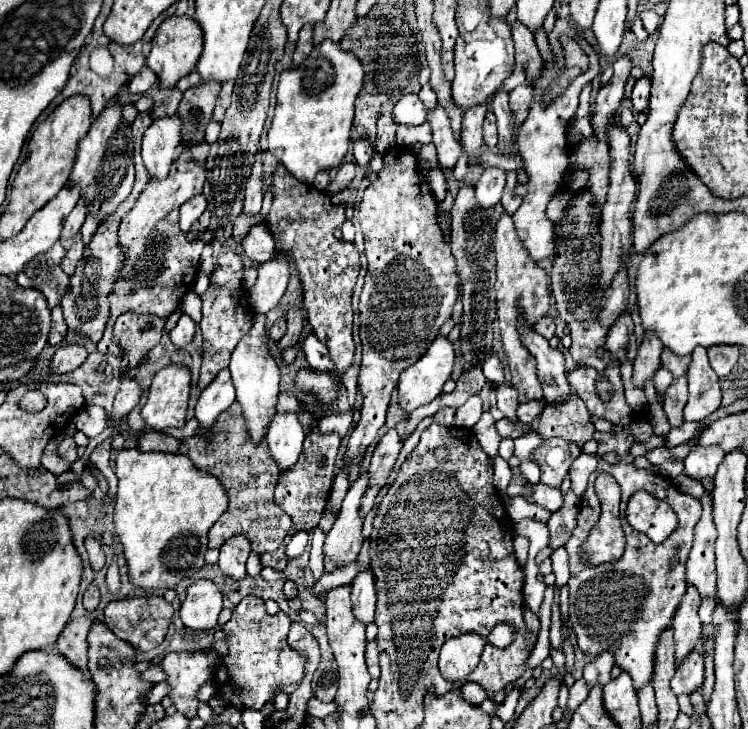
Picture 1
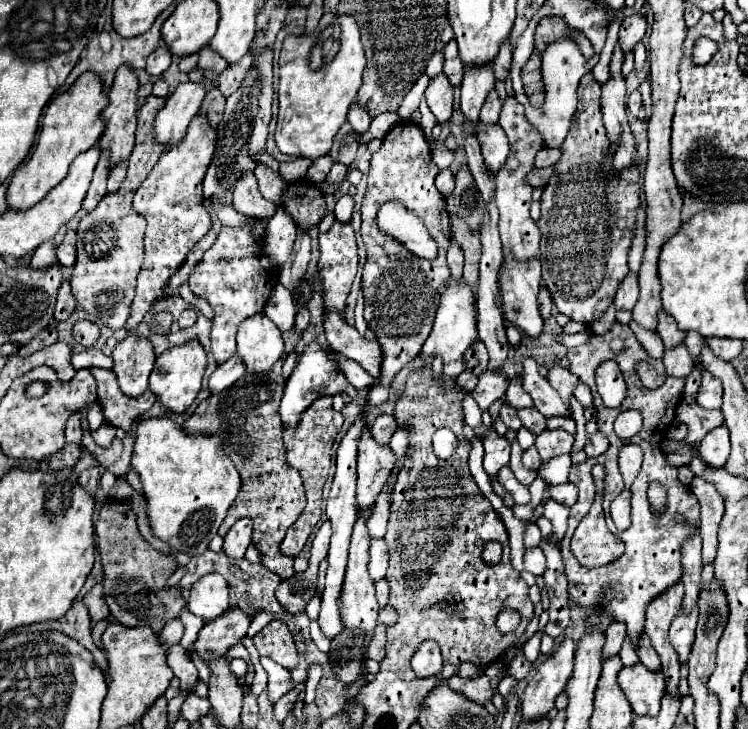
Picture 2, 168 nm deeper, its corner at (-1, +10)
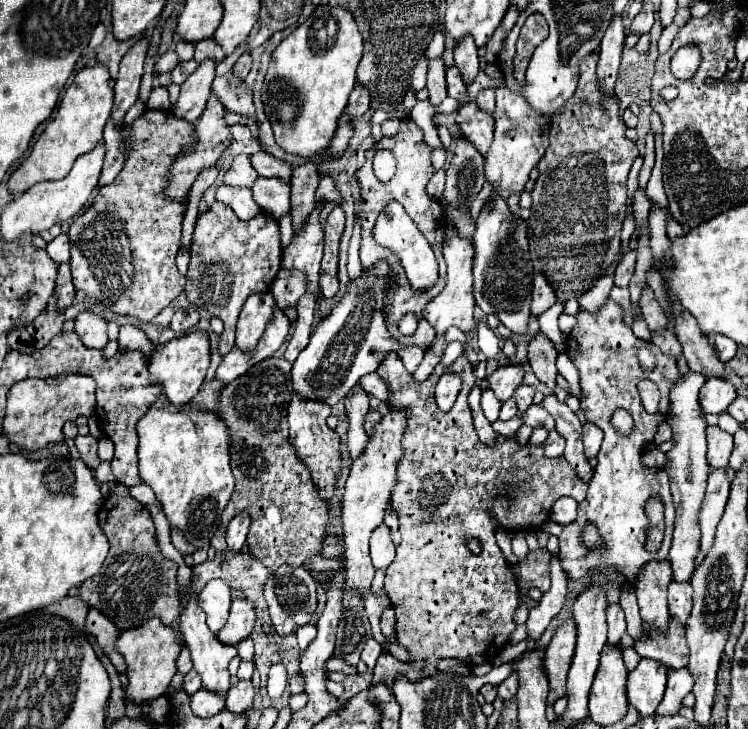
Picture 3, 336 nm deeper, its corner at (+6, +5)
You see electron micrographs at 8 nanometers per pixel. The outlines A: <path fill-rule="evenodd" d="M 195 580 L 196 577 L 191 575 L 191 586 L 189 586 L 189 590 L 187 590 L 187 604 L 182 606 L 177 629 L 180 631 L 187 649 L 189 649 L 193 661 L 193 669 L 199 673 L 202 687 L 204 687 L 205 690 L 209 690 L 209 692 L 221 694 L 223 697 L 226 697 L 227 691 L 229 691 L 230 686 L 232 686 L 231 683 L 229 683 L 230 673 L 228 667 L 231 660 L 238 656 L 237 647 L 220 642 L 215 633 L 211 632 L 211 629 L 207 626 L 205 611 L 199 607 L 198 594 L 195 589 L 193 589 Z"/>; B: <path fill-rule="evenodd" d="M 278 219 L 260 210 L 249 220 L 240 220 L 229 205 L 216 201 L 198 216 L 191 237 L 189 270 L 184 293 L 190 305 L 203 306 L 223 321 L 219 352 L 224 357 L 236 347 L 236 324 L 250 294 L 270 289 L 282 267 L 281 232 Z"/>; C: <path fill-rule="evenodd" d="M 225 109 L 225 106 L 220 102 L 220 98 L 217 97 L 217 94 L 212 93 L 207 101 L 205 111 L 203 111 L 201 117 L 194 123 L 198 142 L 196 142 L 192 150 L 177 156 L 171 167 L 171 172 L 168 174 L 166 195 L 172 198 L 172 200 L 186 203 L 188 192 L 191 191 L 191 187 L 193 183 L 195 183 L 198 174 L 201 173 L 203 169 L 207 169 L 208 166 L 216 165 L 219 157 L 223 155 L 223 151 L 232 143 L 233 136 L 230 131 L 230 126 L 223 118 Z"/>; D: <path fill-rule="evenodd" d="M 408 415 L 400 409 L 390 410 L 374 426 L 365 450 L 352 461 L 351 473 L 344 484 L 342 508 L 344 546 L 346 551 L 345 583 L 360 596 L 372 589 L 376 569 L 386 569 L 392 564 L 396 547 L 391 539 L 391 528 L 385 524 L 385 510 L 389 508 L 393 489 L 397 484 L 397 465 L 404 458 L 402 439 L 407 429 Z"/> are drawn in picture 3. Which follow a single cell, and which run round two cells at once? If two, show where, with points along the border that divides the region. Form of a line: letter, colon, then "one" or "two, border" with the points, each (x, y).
A: one
B: one
C: one
D: two, border (383, 523), (371, 533), (369, 538), (369, 556), (372, 565), (376, 568)

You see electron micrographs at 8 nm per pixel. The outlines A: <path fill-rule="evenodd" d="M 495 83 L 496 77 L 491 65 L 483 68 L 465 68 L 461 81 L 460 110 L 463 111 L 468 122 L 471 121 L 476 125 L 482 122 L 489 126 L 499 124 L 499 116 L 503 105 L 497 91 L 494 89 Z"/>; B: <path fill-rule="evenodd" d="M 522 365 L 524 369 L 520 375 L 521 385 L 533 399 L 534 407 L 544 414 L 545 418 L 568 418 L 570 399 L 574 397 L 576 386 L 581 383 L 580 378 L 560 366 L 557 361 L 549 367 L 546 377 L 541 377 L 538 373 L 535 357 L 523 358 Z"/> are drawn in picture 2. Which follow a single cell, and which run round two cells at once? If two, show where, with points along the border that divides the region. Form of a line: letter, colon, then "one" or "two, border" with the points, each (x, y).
A: two, border (494, 90), (486, 96), (483, 102), (479, 111), (479, 121)
B: two, border (545, 377), (547, 382), (556, 391), (560, 400), (567, 407)

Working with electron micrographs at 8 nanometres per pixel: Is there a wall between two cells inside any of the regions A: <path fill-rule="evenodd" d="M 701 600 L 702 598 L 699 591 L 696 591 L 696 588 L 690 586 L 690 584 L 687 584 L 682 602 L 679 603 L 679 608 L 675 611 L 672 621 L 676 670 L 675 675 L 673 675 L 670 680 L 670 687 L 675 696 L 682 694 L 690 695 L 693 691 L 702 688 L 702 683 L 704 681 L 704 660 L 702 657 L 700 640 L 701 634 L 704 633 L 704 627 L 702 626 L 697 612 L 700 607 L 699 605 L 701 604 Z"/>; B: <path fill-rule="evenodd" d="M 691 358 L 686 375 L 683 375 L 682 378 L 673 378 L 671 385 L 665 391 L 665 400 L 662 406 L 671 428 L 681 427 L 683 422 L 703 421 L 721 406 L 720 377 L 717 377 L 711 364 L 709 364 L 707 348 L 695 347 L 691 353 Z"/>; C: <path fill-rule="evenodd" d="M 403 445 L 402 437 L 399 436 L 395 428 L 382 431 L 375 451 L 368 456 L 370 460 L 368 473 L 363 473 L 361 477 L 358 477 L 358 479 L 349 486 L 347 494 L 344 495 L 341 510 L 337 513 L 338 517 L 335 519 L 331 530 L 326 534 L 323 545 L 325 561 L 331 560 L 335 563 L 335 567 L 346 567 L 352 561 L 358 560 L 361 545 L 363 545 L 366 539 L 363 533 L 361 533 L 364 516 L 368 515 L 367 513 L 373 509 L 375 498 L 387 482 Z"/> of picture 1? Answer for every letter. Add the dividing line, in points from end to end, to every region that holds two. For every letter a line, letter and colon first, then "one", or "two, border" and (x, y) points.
A: two, border (700, 643), (687, 654), (676, 666)
B: two, border (686, 375), (687, 400), (683, 408), (684, 421)
C: two, border (368, 473), (367, 487), (359, 506), (359, 511), (364, 515)

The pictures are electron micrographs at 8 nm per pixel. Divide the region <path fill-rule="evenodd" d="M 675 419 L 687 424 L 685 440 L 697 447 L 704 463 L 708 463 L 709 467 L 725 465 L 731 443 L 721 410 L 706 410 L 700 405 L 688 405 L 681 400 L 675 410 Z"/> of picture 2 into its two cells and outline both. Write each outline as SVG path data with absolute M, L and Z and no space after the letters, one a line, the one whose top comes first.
M681 400L675 410L675 419L687 424L688 432L685 440L696 447L708 431L723 424L721 410L706 410L697 404L688 405Z
M722 424L708 431L697 449L702 461L708 463L709 467L723 467L731 450L728 428Z

